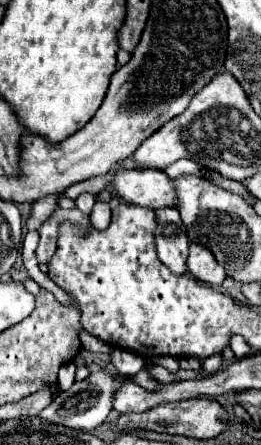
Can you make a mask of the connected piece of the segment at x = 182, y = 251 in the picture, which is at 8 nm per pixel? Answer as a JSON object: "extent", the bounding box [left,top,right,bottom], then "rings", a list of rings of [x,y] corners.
{"extent":[156,209,188,275],"rings":[[[158,209],[158,227],[156,227],[156,249],[160,261],[174,273],[184,275],[188,271],[188,235],[184,235],[184,223],[176,209]]]}

